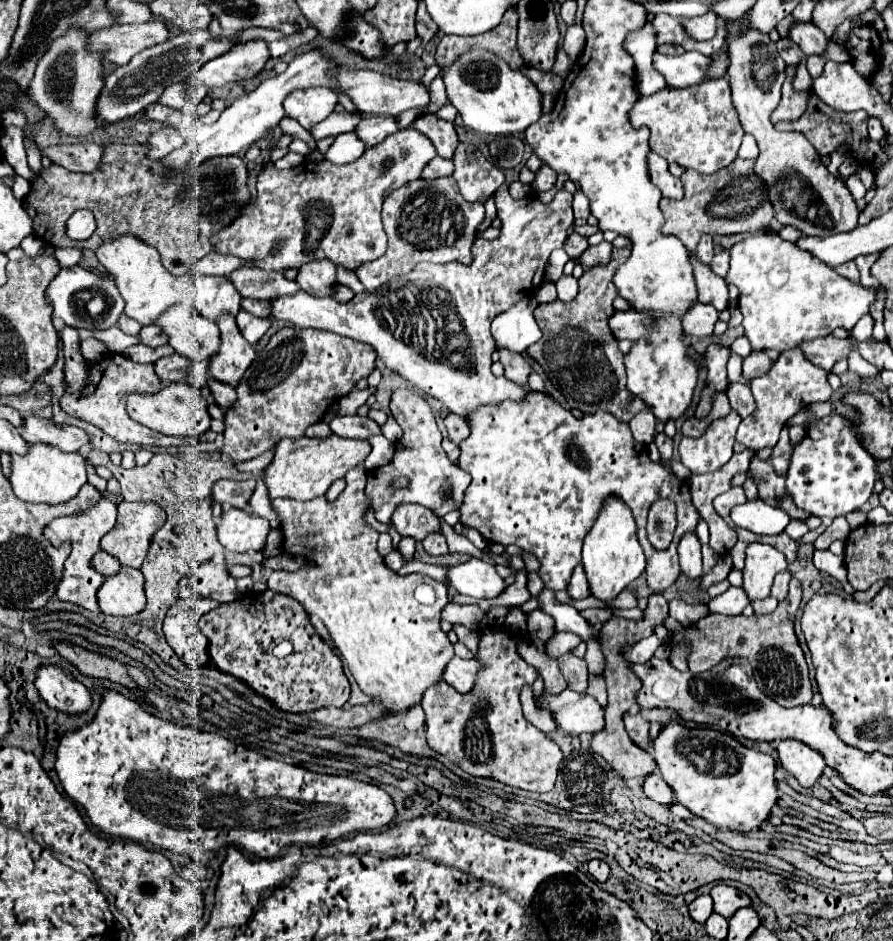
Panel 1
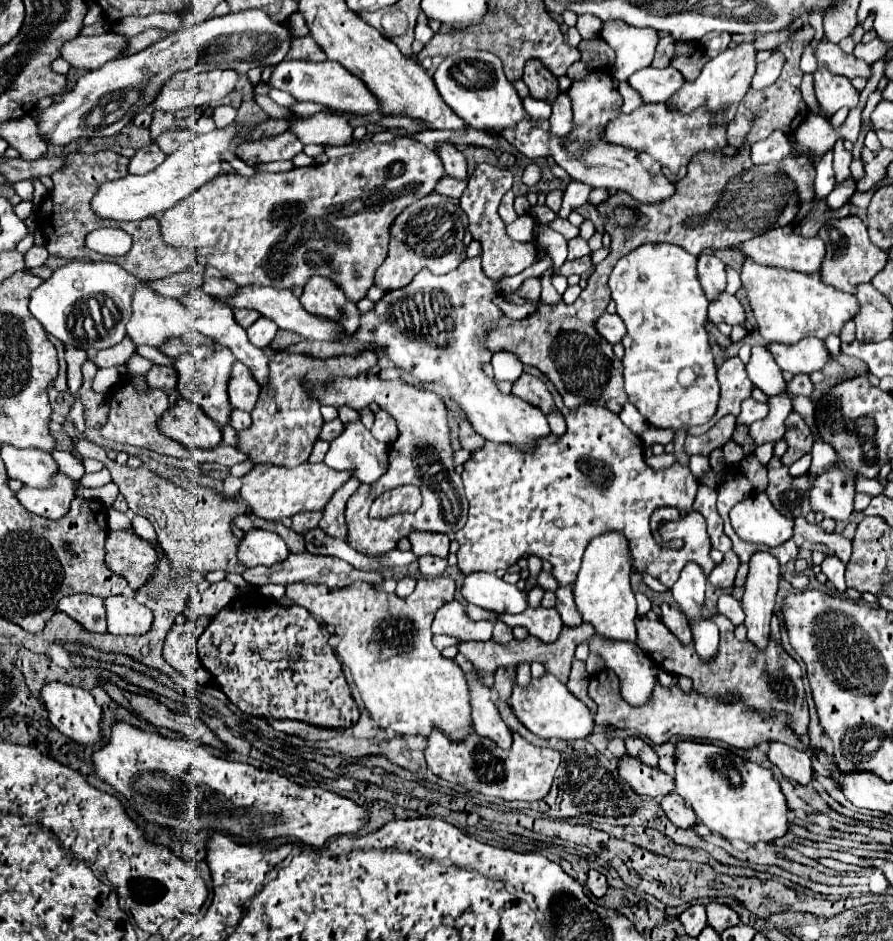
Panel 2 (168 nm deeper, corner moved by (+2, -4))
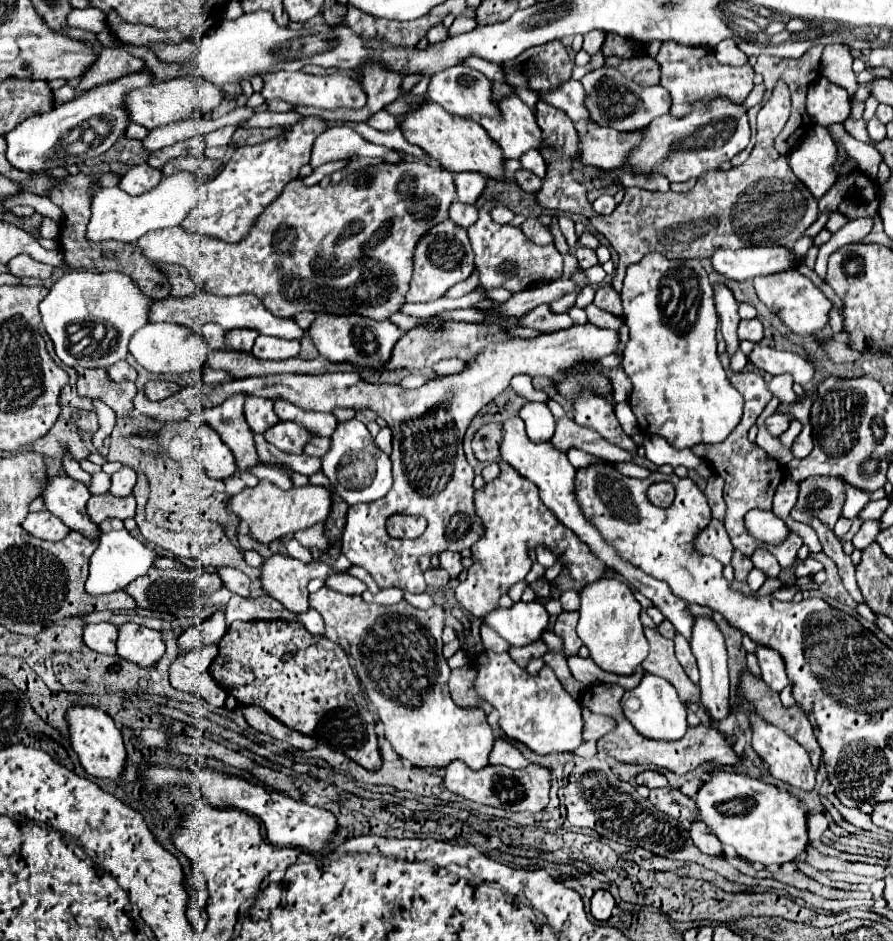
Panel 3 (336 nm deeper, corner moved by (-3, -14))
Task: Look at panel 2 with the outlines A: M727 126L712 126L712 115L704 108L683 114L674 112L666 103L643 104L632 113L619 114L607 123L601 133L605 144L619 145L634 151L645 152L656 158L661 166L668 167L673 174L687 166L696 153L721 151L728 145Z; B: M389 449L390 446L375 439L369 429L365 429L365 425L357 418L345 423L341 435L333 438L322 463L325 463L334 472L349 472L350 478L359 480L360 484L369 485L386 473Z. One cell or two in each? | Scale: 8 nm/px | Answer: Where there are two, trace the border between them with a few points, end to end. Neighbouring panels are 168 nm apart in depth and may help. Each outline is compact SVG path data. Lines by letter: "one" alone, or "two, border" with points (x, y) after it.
A: one
B: one

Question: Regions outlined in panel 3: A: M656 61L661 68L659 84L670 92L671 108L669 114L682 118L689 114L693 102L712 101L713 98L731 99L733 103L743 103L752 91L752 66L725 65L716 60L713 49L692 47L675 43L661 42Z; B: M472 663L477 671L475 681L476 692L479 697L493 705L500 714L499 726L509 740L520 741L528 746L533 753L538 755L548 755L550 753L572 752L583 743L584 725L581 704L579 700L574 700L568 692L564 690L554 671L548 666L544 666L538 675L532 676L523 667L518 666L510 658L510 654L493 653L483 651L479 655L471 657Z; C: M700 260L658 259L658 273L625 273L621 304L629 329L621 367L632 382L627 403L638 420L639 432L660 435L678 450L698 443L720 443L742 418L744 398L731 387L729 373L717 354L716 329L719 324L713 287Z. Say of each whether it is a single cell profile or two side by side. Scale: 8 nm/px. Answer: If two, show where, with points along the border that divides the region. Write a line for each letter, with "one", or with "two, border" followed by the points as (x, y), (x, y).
A: one
B: one
C: one

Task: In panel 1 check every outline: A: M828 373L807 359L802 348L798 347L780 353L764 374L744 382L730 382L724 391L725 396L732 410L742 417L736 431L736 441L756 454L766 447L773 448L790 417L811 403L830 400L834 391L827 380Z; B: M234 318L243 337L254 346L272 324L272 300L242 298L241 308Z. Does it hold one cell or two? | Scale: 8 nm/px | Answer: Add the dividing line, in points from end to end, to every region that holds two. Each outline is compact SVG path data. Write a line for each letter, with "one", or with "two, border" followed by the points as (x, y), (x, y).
A: two, border (747, 381), (755, 405), (754, 409), (742, 418)
B: two, border (241, 308), (257, 316), (269, 317), (271, 319)

